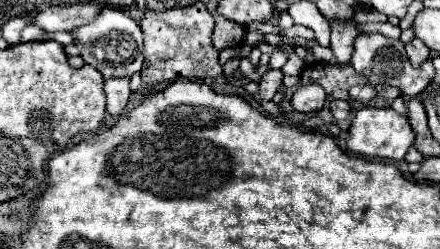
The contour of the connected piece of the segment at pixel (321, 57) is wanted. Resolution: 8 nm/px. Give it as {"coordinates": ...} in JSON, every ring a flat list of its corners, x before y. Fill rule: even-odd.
{"coordinates":[[297,40,297,44,301,44,303,48,313,48,313,54,315,54,315,60,317,60,317,62,327,62,327,64,339,64,339,66,343,66,343,64,341,64,341,62,335,58,335,54,331,52,331,48,319,46,315,40,313,40,313,42]]}

